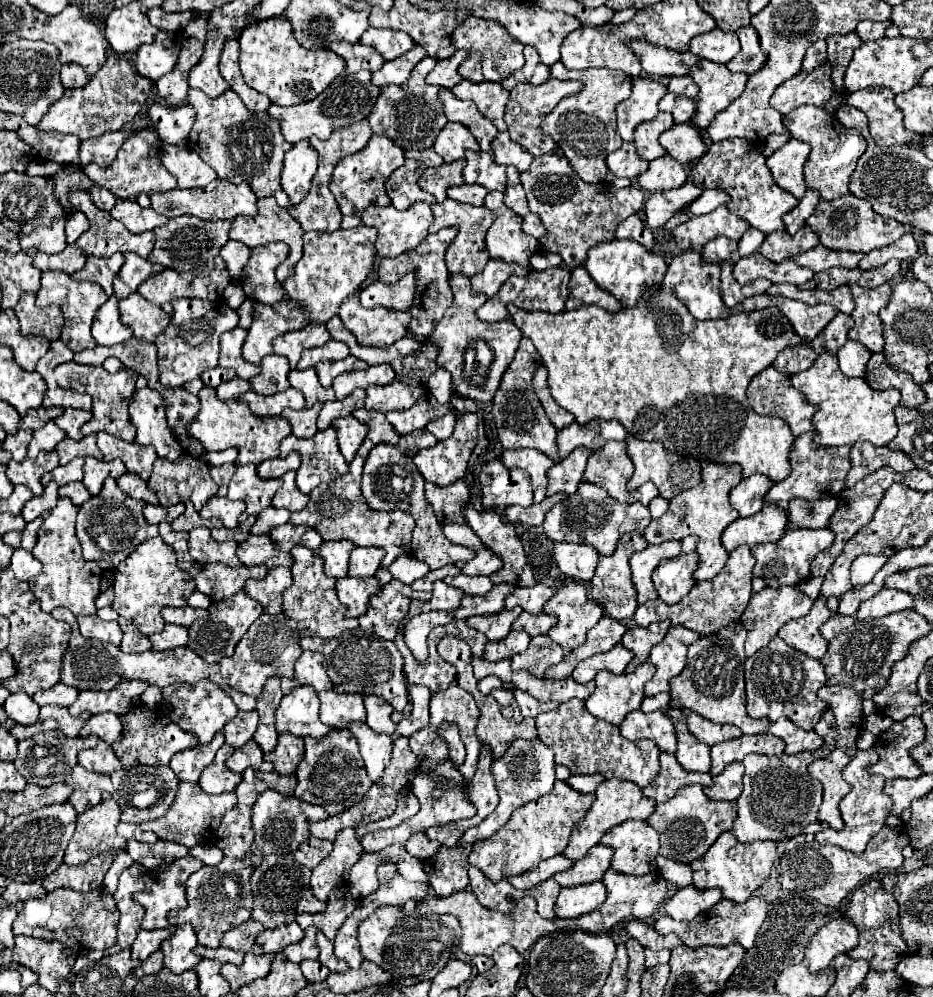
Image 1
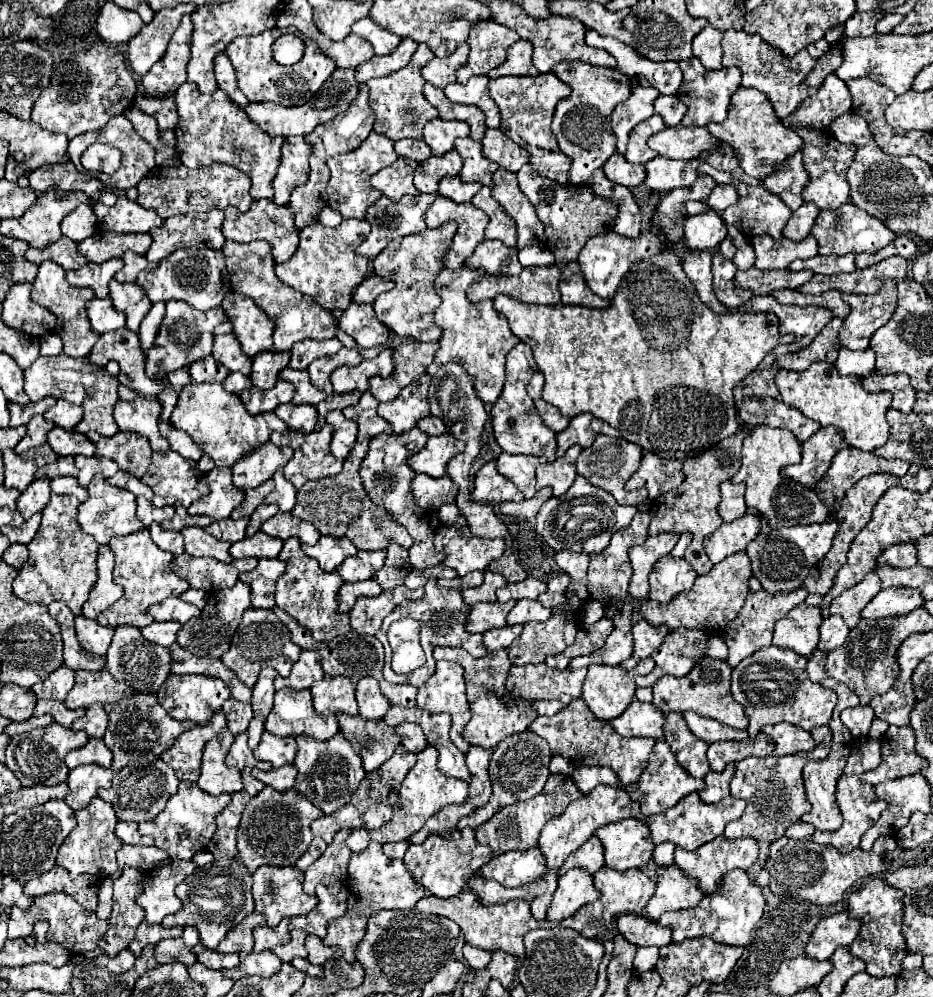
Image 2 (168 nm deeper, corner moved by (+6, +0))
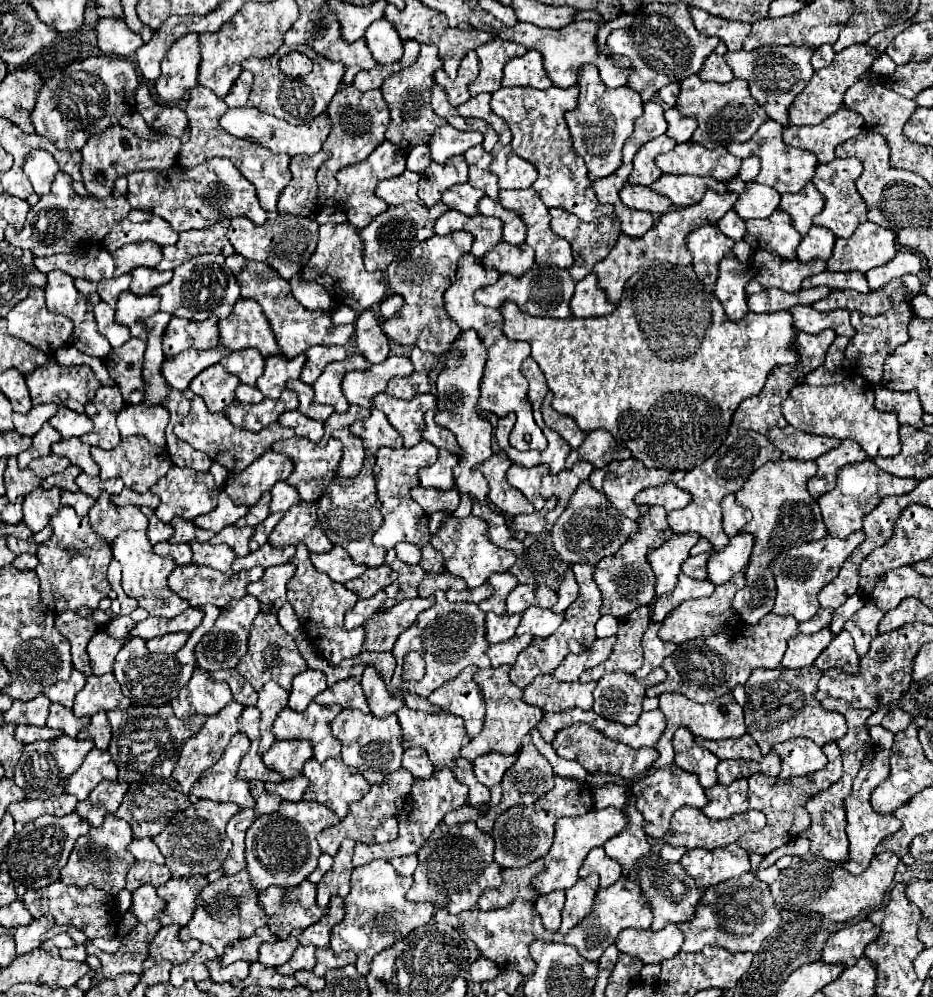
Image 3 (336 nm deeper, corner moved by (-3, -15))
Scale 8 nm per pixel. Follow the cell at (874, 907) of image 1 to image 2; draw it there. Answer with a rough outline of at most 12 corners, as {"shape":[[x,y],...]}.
{"shape":[[880,878],[850,894],[862,920],[850,954],[870,976],[898,976],[908,954],[902,892]]}

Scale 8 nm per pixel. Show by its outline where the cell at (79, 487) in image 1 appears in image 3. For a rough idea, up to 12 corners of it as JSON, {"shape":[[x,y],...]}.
{"shape":[[61,491],[61,505],[85,517],[97,501],[83,491]]}

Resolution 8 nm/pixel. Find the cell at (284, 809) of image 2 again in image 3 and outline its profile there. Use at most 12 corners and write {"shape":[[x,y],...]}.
{"shape":[[305,801],[261,815],[245,837],[251,885],[299,885],[337,815]]}

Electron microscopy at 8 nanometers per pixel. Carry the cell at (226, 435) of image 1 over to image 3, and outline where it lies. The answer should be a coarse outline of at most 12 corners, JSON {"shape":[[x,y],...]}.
{"shape":[[201,397],[175,435],[239,473],[295,433],[275,423],[259,433],[211,413]]}

